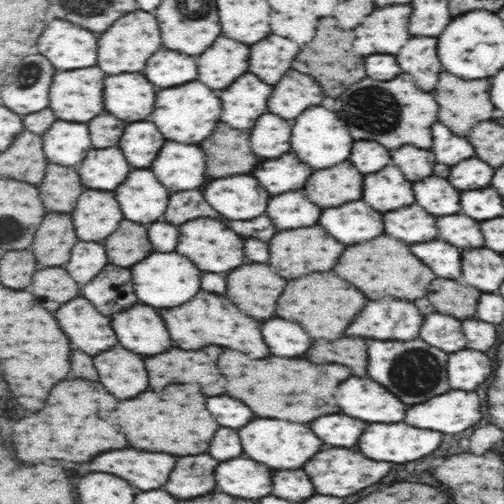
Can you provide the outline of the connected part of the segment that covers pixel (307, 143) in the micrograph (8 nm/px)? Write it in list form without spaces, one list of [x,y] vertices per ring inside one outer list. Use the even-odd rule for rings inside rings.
[[[314,106],[314,108],[306,110],[306,114],[300,114],[294,120],[294,128],[292,128],[291,132],[294,154],[302,162],[306,162],[308,166],[312,166],[316,170],[332,168],[332,166],[336,166],[336,164],[350,158],[354,138],[350,136],[348,126],[332,110],[326,110],[322,106]]]

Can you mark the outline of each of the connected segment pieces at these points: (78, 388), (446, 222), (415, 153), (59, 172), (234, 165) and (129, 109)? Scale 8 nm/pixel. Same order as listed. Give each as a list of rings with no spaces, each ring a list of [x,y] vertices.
[[[62,380],[58,386],[54,386],[54,390],[50,392],[50,398],[46,400],[46,406],[40,412],[16,422],[12,432],[12,444],[14,444],[16,456],[24,462],[56,458],[56,460],[72,460],[82,464],[82,462],[88,462],[86,458],[92,458],[102,450],[128,448],[130,444],[118,426],[100,418],[94,418],[94,420],[88,418],[88,416],[94,416],[96,412],[114,410],[118,408],[118,404],[120,400],[114,398],[100,382]]]
[[[464,214],[438,218],[438,238],[446,240],[458,248],[480,248],[484,246],[484,236],[480,224]]]
[[[402,146],[398,150],[390,150],[394,164],[404,172],[404,176],[412,182],[428,178],[434,174],[436,158],[428,150],[420,150],[414,146]]]
[[[50,164],[46,168],[46,178],[40,184],[42,202],[52,212],[72,212],[76,198],[84,192],[82,180],[74,168]]]
[[[224,122],[200,146],[206,154],[206,172],[214,178],[248,174],[256,168],[258,156],[250,148],[250,134],[234,130]]]
[[[118,74],[106,78],[106,110],[124,122],[146,120],[156,102],[156,86],[142,74]]]

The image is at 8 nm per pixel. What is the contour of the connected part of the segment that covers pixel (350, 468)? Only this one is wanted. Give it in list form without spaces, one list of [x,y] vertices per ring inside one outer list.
[[[328,448],[328,450],[318,452],[314,458],[310,458],[310,462],[306,462],[304,466],[304,472],[314,482],[318,494],[330,494],[330,496],[344,498],[344,496],[352,496],[360,492],[362,488],[378,484],[390,472],[390,462],[374,462],[356,450]]]

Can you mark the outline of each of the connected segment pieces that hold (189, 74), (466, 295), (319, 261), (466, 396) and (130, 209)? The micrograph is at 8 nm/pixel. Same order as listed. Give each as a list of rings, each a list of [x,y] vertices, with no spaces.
[[[160,50],[150,58],[150,62],[142,72],[152,84],[160,88],[170,88],[170,86],[180,86],[196,80],[198,64],[196,58],[192,56],[178,54],[172,50]]]
[[[438,278],[430,284],[426,296],[440,314],[450,314],[458,320],[472,318],[476,314],[478,290],[474,290],[472,286],[462,286],[452,280]]]
[[[312,226],[306,230],[284,230],[278,232],[268,244],[270,244],[268,266],[274,266],[274,270],[278,270],[278,274],[282,274],[282,278],[286,280],[294,280],[310,272],[332,270],[342,252],[346,250],[346,246],[330,238],[330,234],[322,226]]]
[[[450,390],[430,398],[424,404],[412,406],[404,418],[410,426],[430,428],[444,434],[460,434],[482,418],[482,404],[476,392]]]
[[[132,170],[128,174],[126,182],[122,186],[118,186],[116,198],[118,198],[118,204],[120,204],[126,220],[140,222],[140,224],[150,224],[150,222],[158,220],[164,214],[170,196],[168,196],[168,190],[152,174],[152,170]]]

